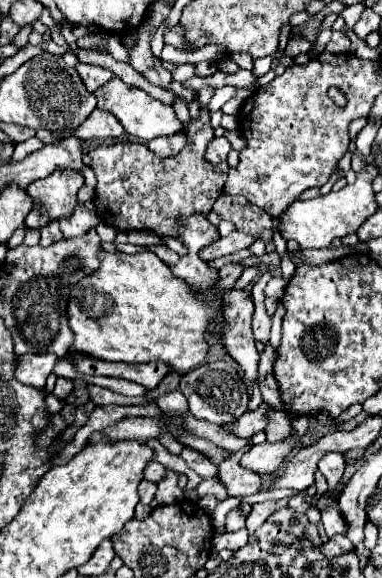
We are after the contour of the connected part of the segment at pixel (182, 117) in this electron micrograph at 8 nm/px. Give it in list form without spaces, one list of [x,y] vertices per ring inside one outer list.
[[[177,97],[173,109],[175,109],[175,113],[177,113],[177,119],[183,123],[183,127],[187,127],[187,123],[191,121],[191,115],[189,115],[189,109],[187,109],[187,103],[183,103],[183,101]]]

